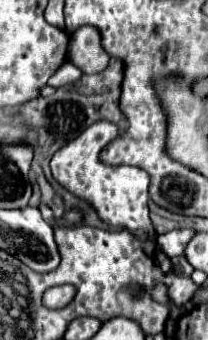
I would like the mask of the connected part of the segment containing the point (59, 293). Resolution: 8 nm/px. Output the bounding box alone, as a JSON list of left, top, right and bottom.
[42,286,74,308]

